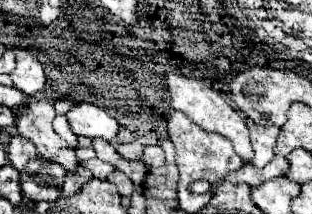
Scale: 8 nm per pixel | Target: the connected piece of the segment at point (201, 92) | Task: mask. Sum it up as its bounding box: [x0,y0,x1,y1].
[166,72,252,162]

